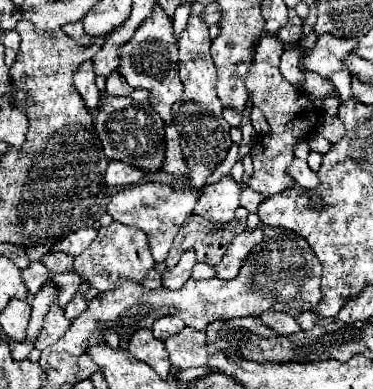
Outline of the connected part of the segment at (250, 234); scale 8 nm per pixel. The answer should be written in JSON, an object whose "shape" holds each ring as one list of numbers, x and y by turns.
{"shape":[[264,225,256,227,254,231,242,231,240,235,234,237,234,241,230,243,224,259,220,265,216,265,216,271,218,271,218,277,220,279,234,279,240,271,240,267,244,265,246,257,250,255,250,251,262,243,264,239]]}

